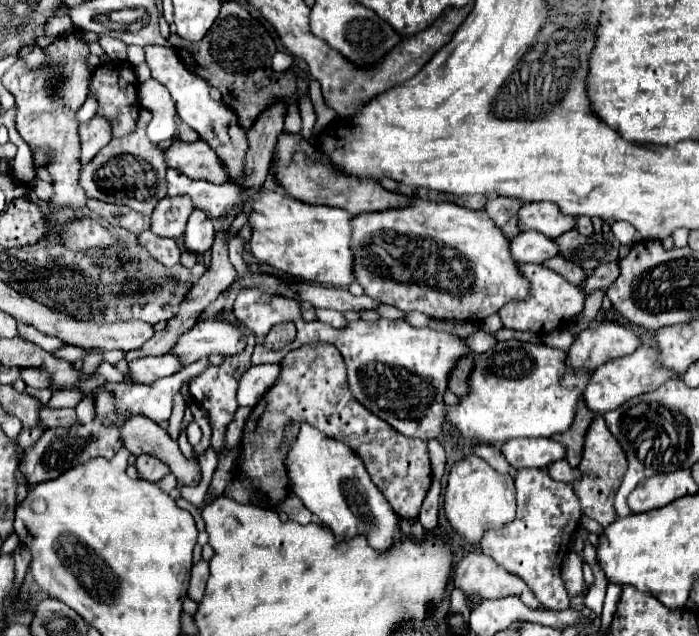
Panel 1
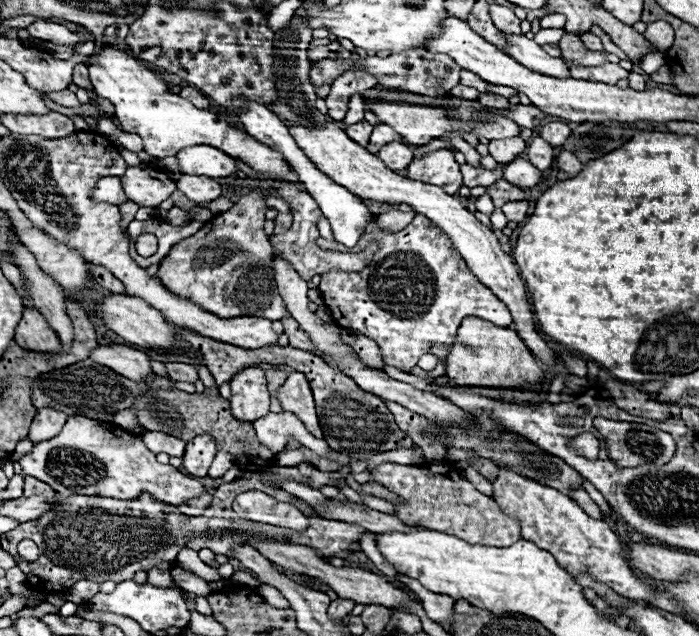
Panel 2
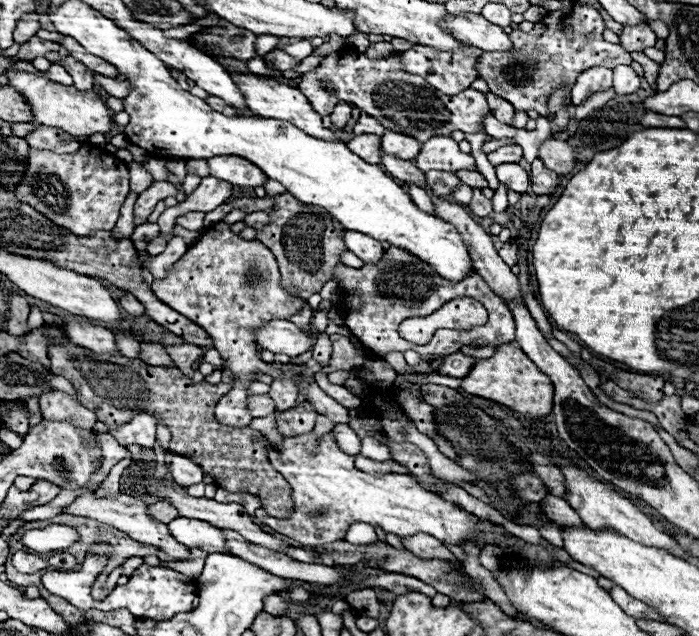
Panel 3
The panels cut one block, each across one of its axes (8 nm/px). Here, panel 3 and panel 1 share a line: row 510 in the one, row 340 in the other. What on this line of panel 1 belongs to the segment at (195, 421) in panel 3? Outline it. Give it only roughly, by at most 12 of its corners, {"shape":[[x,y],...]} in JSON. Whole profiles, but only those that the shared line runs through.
{"shape":[[292,322],[278,324],[266,338],[266,348],[284,348],[296,336]]}

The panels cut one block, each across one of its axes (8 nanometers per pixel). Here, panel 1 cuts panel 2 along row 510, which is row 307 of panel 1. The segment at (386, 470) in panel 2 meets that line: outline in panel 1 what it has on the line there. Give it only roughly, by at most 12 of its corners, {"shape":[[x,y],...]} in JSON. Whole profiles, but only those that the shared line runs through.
{"shape":[[450,202],[352,220],[368,296],[484,320],[530,294],[510,240]]}

